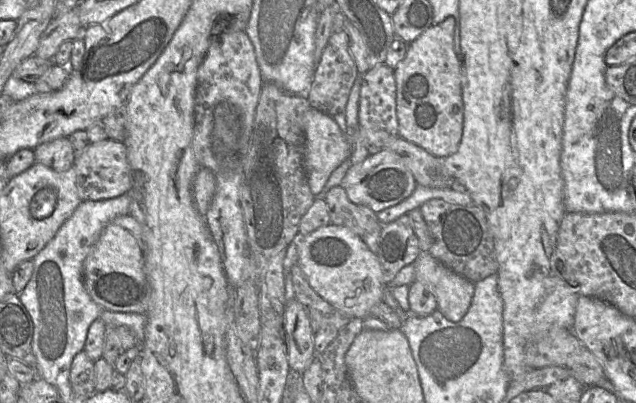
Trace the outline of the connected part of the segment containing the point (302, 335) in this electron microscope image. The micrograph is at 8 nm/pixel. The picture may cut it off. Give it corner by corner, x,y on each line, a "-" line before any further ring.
296,298
286,306
284,328
291,372
302,375
317,356
309,317

